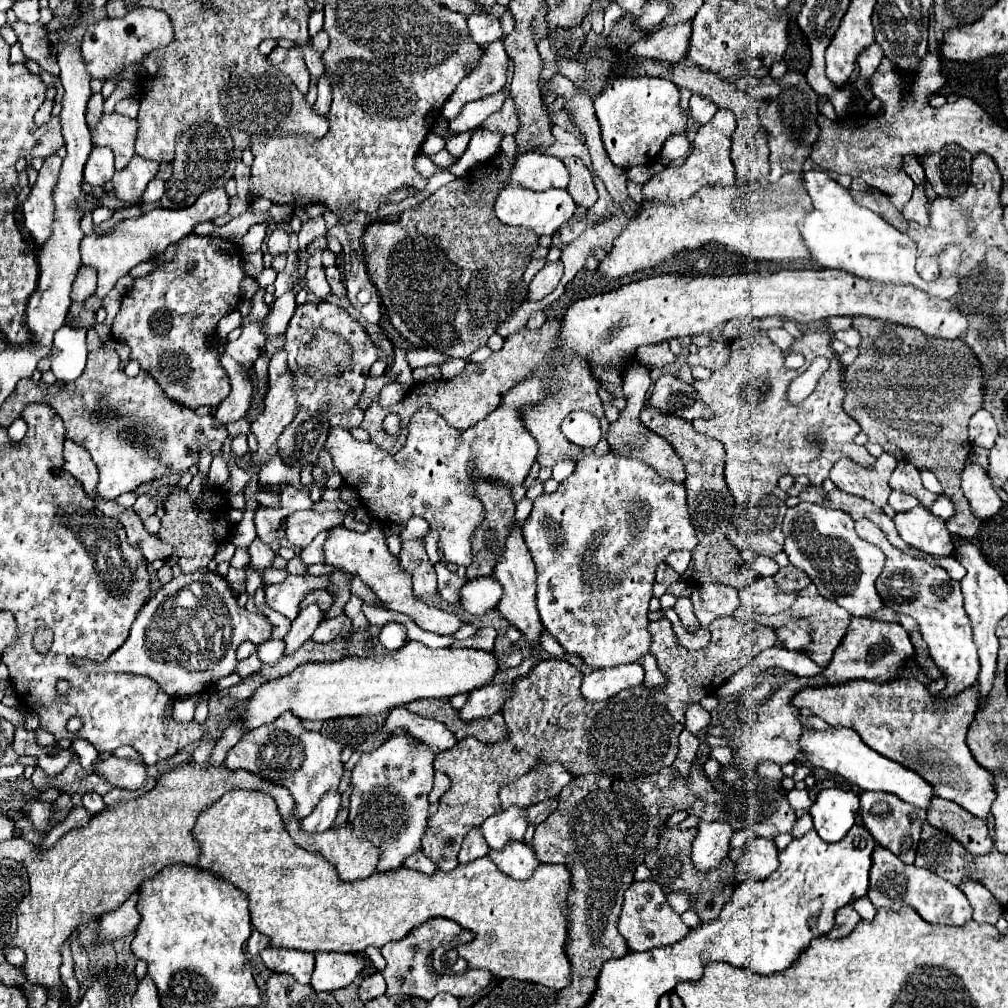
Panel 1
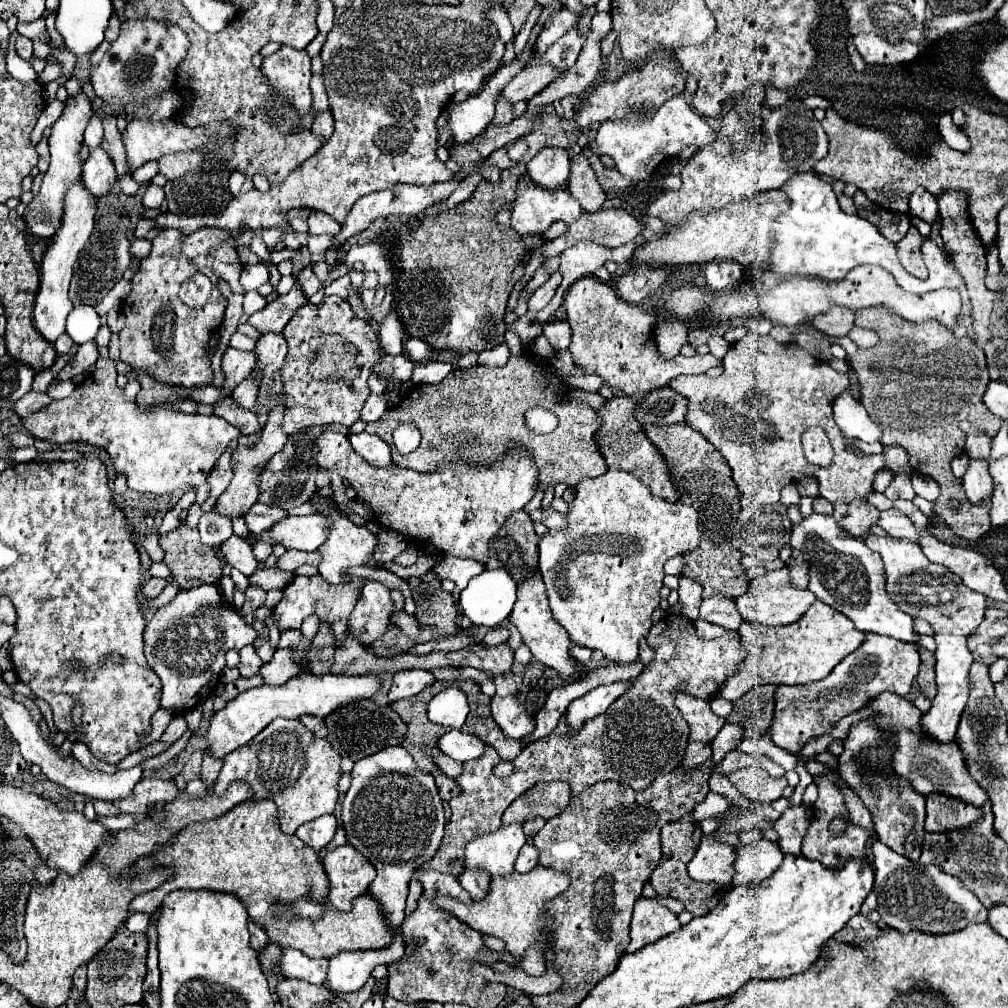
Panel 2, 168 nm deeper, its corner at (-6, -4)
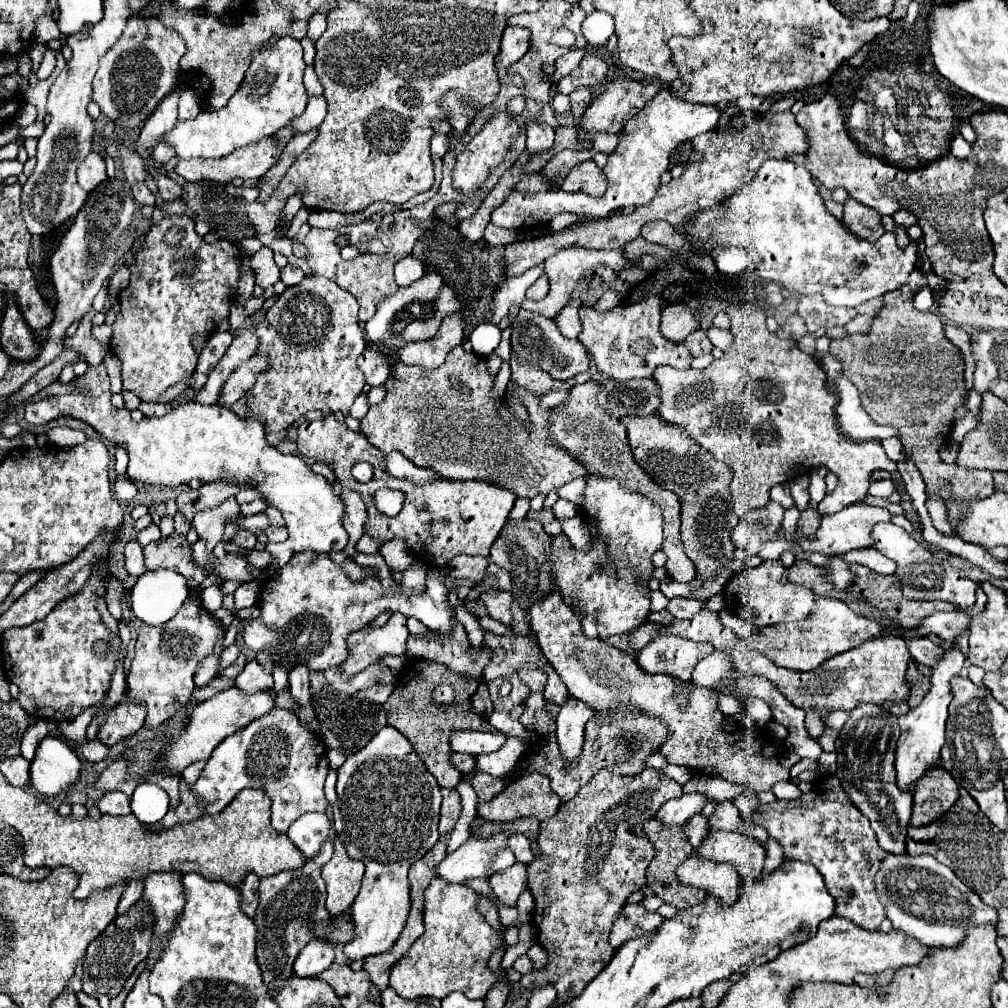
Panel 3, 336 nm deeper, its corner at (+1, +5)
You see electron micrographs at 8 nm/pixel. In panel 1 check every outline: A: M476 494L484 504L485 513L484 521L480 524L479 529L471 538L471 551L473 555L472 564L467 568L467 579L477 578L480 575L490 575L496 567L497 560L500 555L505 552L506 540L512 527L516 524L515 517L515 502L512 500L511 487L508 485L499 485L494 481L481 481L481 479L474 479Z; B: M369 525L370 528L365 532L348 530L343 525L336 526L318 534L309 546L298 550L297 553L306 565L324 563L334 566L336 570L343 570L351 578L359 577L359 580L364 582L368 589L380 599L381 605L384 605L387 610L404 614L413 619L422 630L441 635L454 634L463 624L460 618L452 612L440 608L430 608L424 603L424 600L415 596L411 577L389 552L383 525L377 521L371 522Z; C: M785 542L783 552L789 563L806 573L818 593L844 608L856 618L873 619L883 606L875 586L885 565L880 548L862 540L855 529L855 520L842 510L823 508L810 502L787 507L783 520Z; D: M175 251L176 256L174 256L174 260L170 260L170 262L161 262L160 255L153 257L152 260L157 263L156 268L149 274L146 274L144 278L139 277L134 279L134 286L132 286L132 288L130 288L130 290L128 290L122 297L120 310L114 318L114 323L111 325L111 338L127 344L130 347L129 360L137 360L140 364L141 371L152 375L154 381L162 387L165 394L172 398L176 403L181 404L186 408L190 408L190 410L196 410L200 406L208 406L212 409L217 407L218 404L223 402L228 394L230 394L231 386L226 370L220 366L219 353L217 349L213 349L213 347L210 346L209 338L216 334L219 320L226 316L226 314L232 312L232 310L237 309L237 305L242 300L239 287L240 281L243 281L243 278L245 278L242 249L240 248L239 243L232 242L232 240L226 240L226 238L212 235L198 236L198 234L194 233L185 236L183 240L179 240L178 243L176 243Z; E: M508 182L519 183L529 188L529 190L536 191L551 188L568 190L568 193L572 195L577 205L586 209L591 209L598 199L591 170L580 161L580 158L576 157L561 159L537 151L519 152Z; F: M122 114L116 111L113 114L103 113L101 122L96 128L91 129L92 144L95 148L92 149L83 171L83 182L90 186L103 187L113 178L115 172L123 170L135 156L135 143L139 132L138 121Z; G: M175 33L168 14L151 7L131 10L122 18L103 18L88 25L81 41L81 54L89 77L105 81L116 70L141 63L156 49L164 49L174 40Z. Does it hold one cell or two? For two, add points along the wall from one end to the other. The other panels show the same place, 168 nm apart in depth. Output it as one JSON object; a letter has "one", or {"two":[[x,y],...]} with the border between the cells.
{"A":"one","B":{"two":[[329,531],[323,542],[323,562]]},"C":"one","D":"one","E":{"two":[[563,159],[563,164],[568,170],[568,181],[565,188]]},"F":{"two":[[95,147],[106,146],[112,151],[113,165],[116,171]]},"G":"one"}

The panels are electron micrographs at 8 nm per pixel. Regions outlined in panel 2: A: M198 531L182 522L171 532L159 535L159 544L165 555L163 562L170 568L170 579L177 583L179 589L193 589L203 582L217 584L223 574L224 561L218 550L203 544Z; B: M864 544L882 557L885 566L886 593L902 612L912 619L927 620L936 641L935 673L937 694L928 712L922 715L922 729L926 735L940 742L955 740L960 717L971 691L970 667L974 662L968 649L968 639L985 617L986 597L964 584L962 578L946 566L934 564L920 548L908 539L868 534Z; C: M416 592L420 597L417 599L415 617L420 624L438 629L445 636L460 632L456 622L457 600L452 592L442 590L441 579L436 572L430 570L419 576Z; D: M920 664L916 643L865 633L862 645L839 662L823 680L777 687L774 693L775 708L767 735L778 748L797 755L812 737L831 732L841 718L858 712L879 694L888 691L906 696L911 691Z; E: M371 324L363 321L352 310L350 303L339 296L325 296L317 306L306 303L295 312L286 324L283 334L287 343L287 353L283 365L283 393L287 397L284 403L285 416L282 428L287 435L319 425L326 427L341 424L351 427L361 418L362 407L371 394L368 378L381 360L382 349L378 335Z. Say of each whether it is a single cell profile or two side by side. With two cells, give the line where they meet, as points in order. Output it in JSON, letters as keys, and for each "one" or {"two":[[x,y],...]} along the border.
{"A":"one","B":"one","C":"one","D":"one","E":"one"}

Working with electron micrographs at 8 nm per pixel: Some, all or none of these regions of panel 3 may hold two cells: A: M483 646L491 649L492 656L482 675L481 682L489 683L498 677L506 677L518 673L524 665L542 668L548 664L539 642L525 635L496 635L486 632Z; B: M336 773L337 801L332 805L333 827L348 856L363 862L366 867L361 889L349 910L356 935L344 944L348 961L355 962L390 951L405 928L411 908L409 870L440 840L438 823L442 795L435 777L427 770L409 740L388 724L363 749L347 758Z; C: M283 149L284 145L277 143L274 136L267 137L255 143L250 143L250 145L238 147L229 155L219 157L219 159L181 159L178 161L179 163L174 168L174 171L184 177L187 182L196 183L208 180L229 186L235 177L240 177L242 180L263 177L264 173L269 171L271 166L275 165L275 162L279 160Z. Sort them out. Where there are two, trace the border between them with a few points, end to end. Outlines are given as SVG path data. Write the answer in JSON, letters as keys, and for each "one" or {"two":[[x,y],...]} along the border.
{"A":"one","B":"one","C":"one"}

